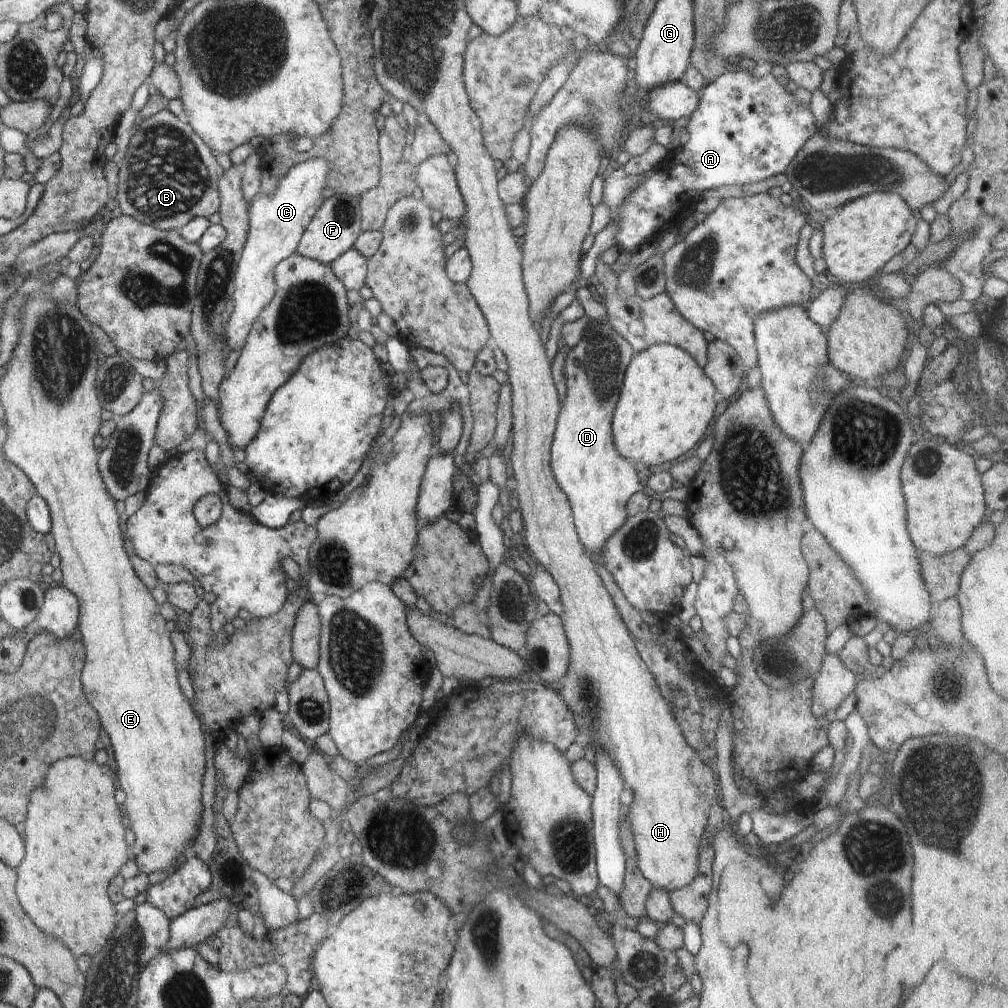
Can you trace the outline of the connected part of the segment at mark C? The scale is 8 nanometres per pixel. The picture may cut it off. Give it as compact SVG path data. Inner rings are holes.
M308 160L295 165L273 186L273 194L258 194L249 206L249 234L235 271L231 300L234 310L227 315L225 340L229 351L241 351L250 330L263 309L275 294L273 278L276 266L295 253L304 230L322 205L321 192L325 188L331 165L328 160Z

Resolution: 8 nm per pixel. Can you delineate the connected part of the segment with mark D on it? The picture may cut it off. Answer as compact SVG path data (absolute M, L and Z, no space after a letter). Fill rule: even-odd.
M591 320L579 344L567 353L567 392L557 419L549 464L558 487L571 507L579 542L599 558L604 544L626 522L627 503L632 494L643 491L638 467L616 452L611 432L613 413L630 360L630 344L610 326L608 320Z

